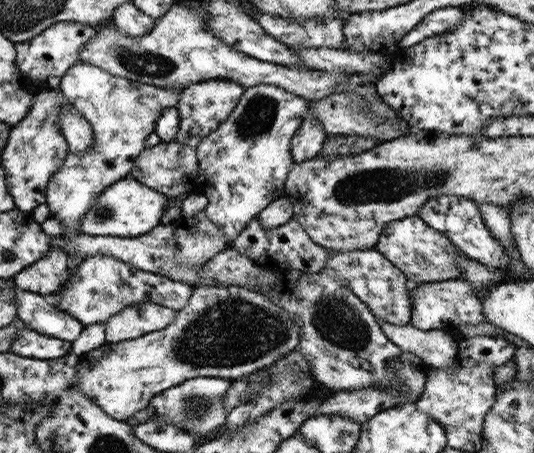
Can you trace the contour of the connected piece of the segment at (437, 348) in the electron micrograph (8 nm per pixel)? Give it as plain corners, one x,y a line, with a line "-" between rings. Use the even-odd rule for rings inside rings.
377,318
384,335
403,352
415,353
432,369
453,369
458,353
458,341
446,330
424,331
411,323
392,325

